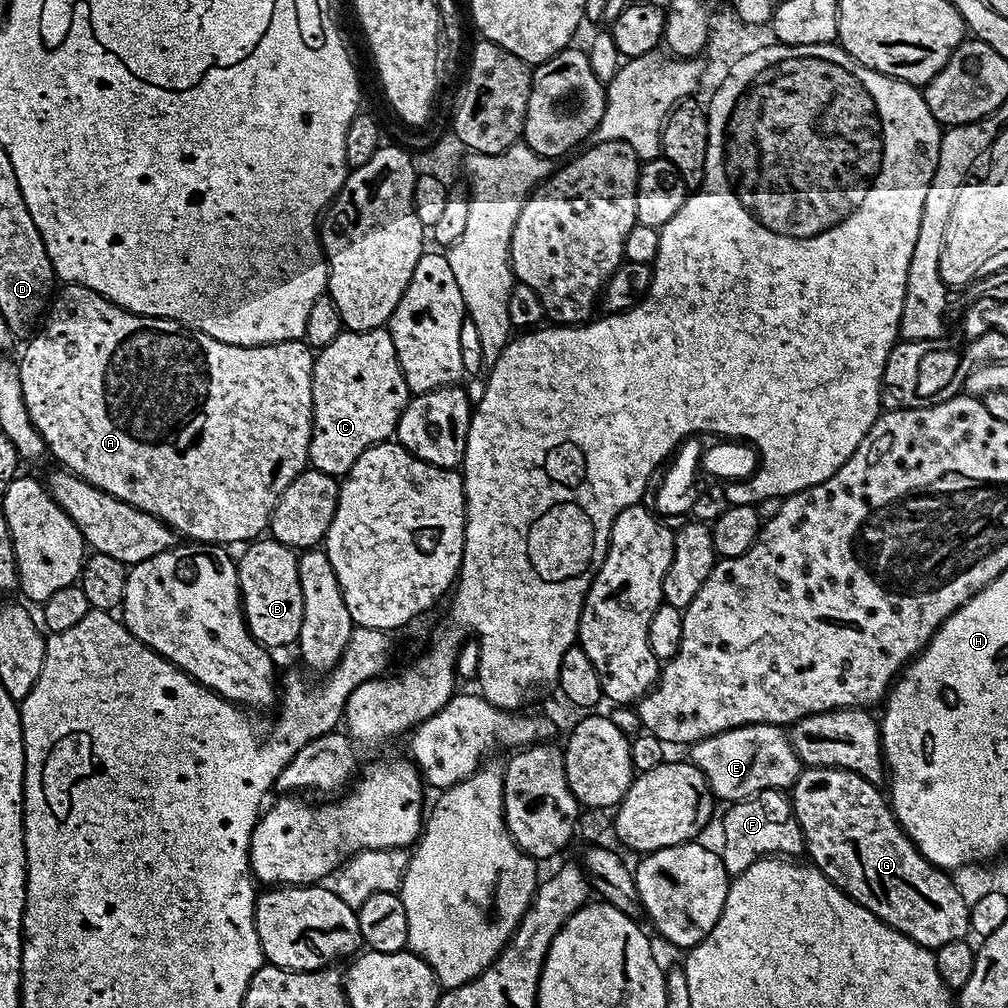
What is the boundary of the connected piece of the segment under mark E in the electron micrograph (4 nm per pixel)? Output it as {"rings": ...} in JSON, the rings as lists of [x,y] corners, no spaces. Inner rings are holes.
{"rings":[[[747,724],[691,745],[690,763],[698,766],[717,801],[747,800],[768,789],[788,790],[802,771],[789,733],[778,724]]]}

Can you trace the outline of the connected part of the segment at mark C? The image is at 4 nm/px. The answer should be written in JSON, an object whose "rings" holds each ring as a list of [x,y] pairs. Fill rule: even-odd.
{"rings":[[[387,327],[365,332],[340,332],[330,346],[315,353],[312,361],[312,441],[308,447],[311,467],[337,478],[343,477],[367,448],[385,443],[395,433],[396,423],[409,399],[406,379],[399,368]]]}

